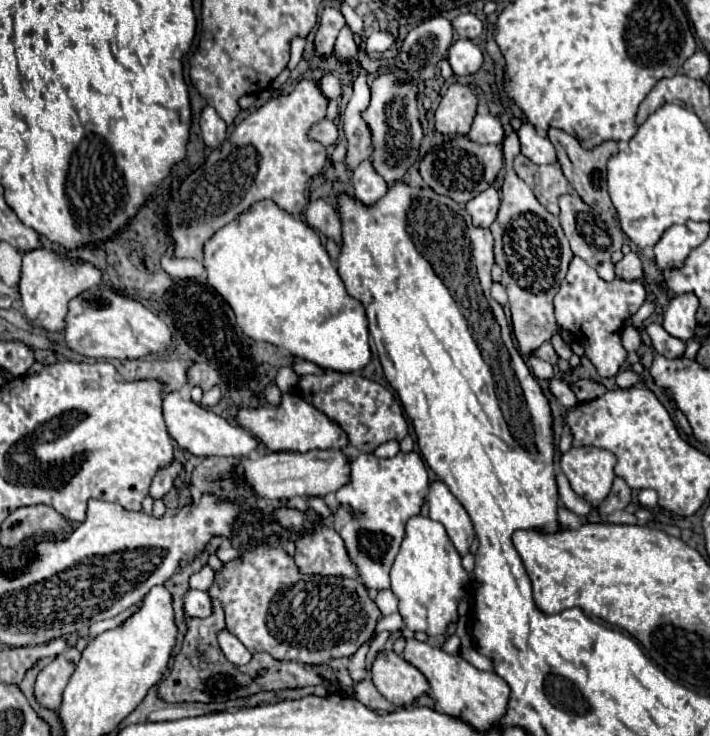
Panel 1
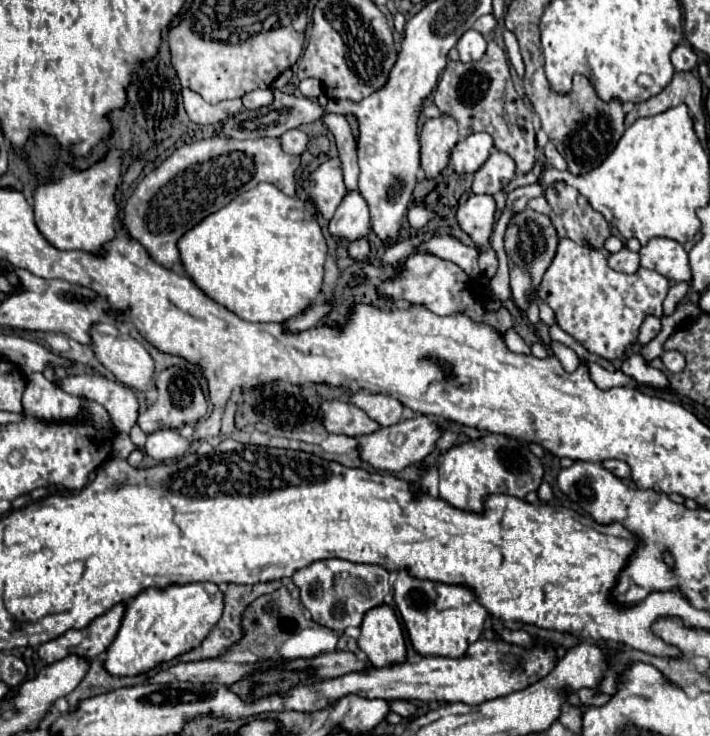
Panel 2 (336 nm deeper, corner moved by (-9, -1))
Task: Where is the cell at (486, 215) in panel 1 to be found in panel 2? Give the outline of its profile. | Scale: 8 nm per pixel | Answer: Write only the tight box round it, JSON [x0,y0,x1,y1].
[457,195,495,251]

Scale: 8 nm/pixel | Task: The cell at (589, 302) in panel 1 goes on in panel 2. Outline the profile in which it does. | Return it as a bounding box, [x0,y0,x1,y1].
[539,239,669,361]

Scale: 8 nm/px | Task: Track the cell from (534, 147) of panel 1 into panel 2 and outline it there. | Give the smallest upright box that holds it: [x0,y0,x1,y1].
[543,141,567,171]

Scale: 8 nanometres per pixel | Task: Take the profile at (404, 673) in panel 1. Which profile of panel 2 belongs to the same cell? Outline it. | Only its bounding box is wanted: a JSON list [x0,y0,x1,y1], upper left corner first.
[357,603,405,667]

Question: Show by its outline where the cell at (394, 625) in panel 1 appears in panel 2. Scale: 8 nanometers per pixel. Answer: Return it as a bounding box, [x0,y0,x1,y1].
[391,701,417,717]

